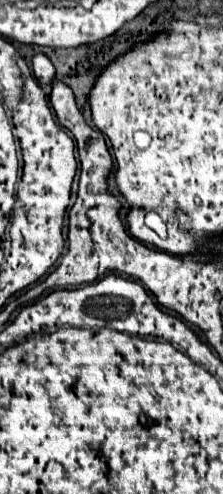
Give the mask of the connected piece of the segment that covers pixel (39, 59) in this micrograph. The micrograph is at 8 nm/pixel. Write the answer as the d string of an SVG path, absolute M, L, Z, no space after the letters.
M36 54L34 56L34 60L32 60L32 72L34 72L34 76L36 76L36 80L40 84L50 84L52 78L54 78L54 74L56 74L52 62L44 54Z

